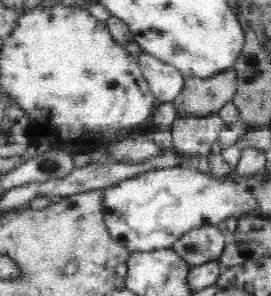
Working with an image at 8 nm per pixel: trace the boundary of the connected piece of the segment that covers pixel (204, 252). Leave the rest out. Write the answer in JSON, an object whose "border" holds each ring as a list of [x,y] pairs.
{"border":[[[203,226],[176,240],[171,250],[175,251],[187,269],[193,270],[217,262],[226,249],[228,239],[217,226]]]}

